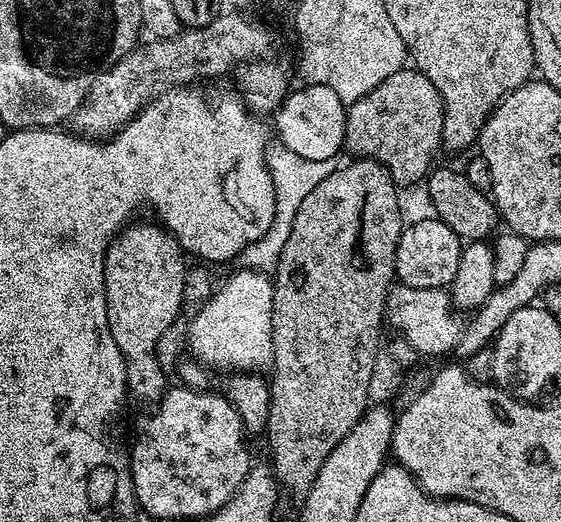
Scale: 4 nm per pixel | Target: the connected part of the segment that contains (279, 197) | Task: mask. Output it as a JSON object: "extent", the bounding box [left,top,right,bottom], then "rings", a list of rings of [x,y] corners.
{"extent":[239,141,335,273],"rings":[[[273,141],[265,148],[265,167],[269,170],[270,177],[273,179],[273,188],[275,189],[275,213],[273,224],[259,241],[247,245],[241,252],[239,259],[248,270],[269,273],[276,268],[279,257],[283,253],[283,245],[287,245],[287,237],[291,233],[291,225],[295,221],[295,213],[299,213],[299,205],[303,205],[303,197],[323,181],[335,169],[333,159],[324,159],[323,161],[311,161],[307,157],[299,157],[284,143]]]}

